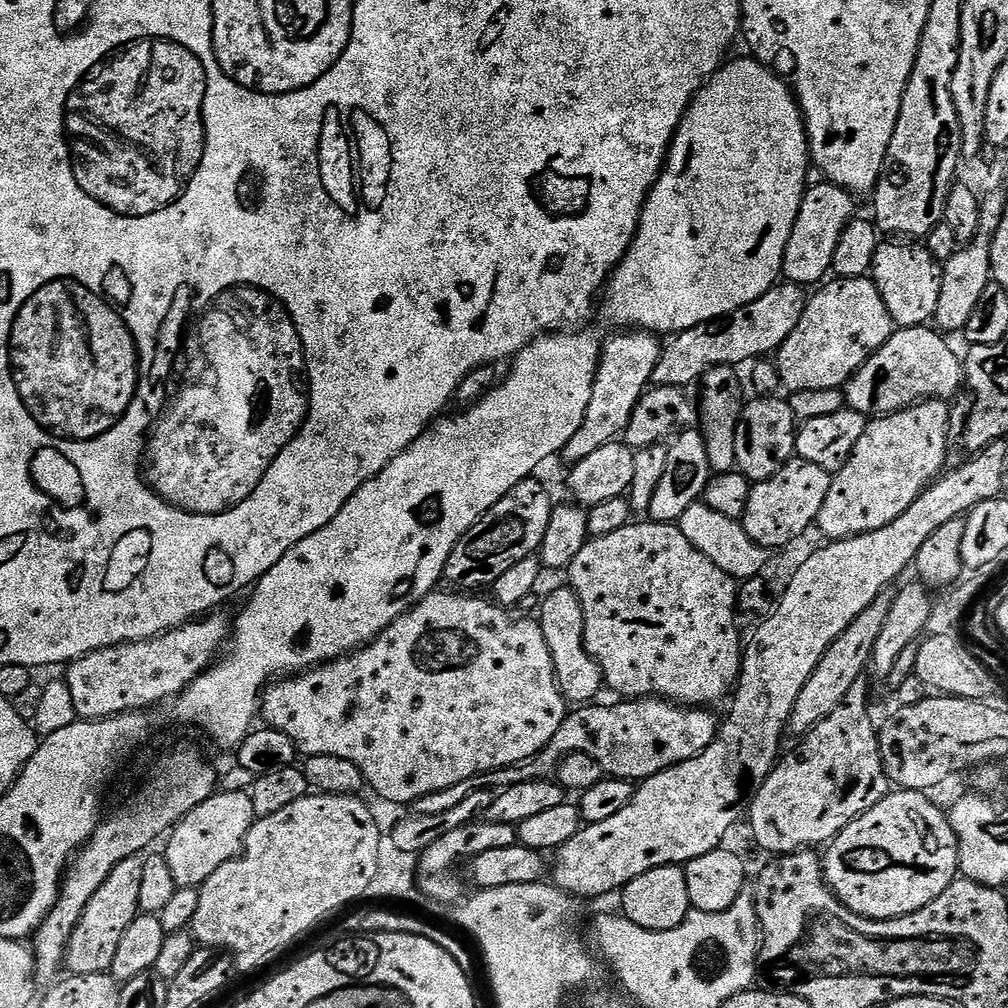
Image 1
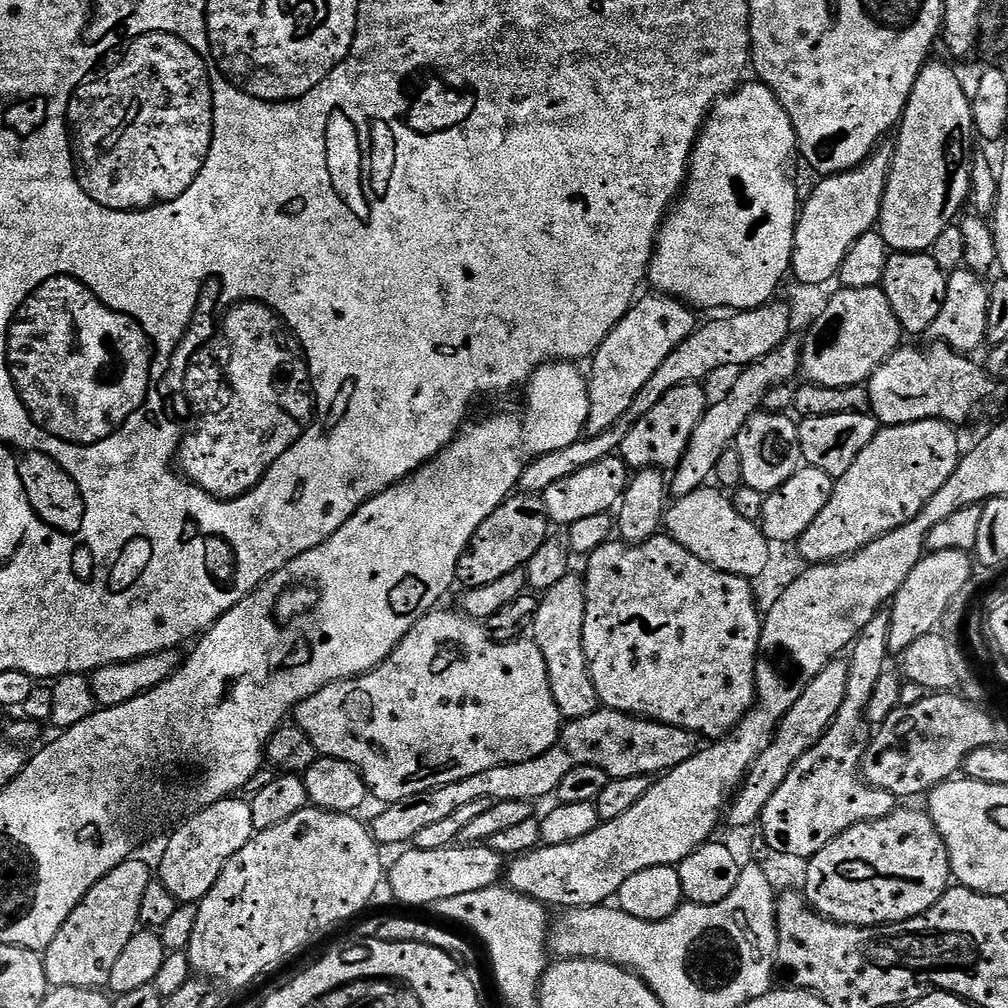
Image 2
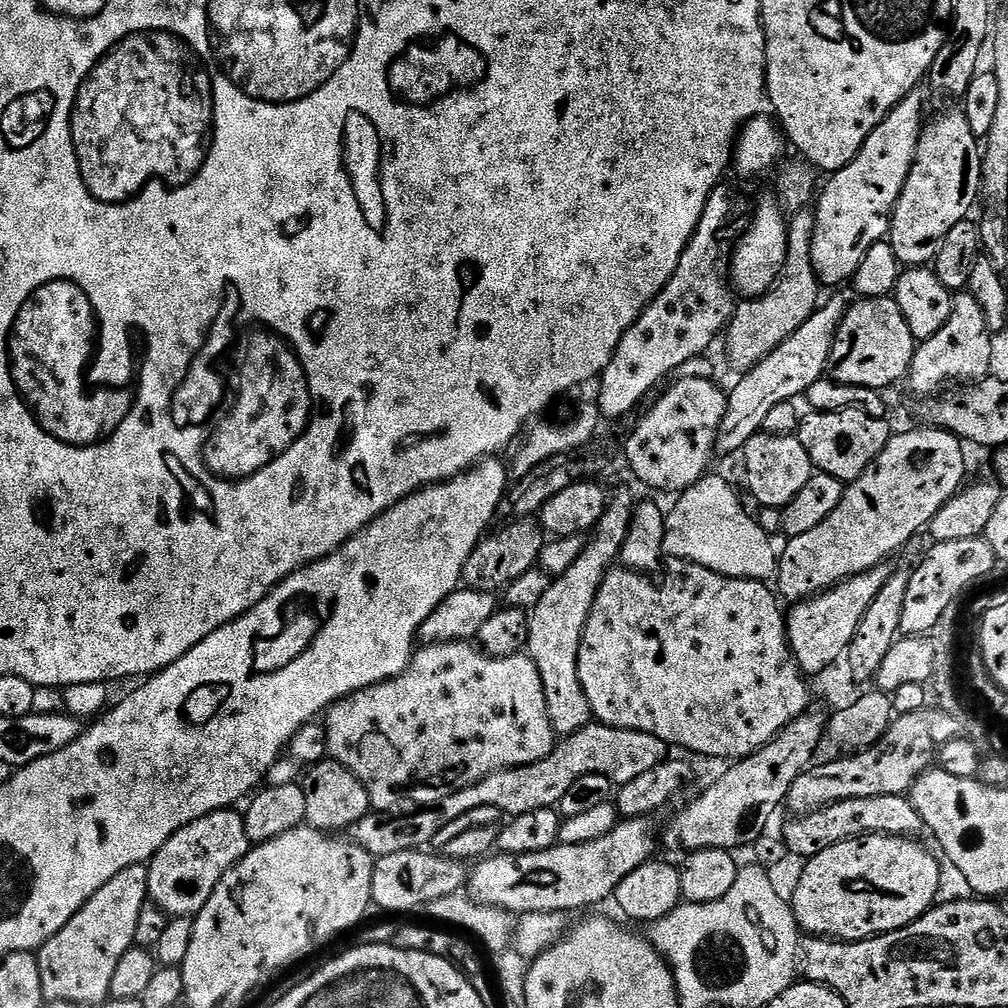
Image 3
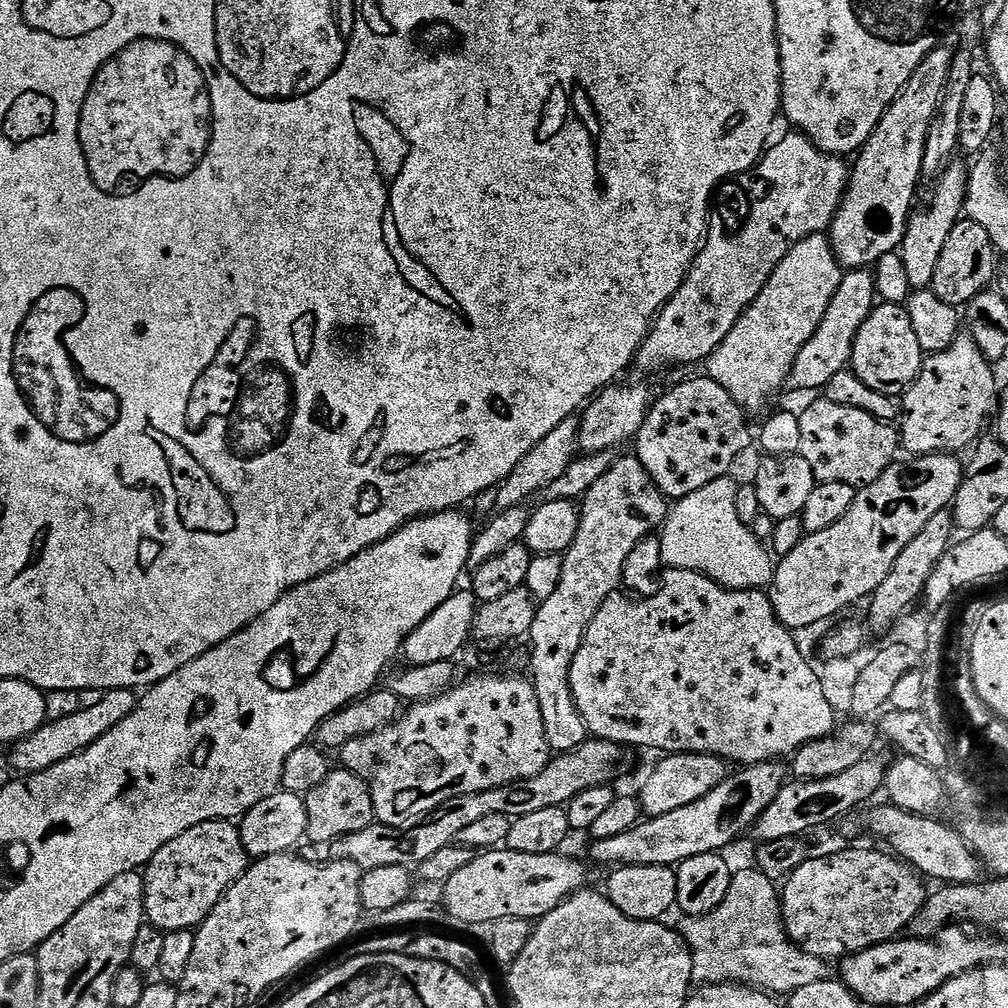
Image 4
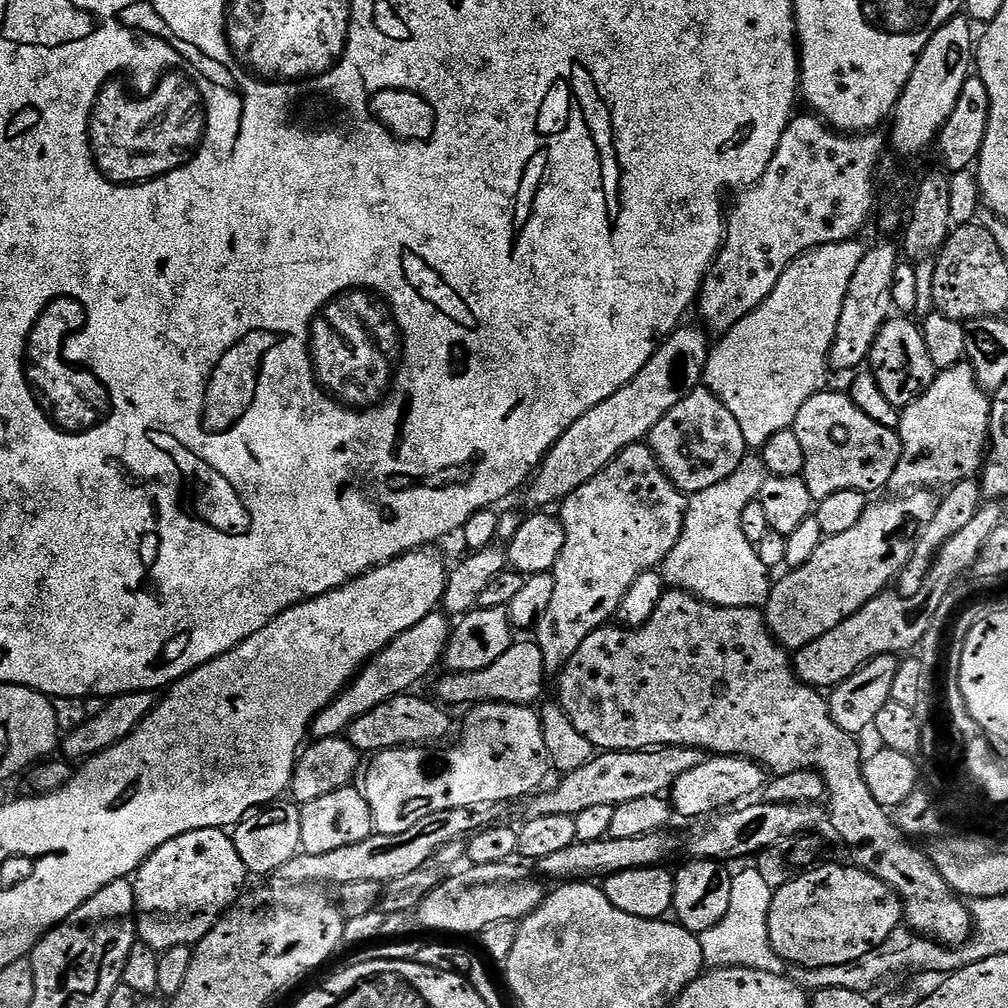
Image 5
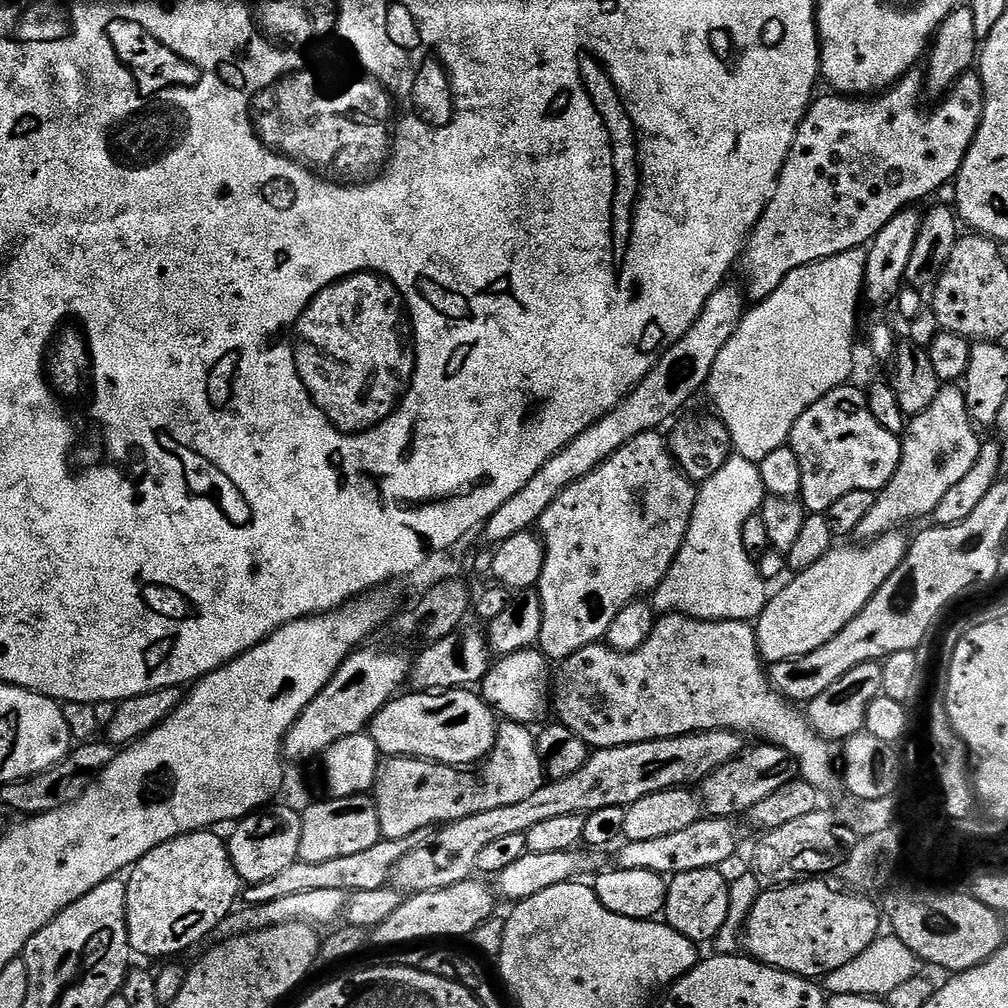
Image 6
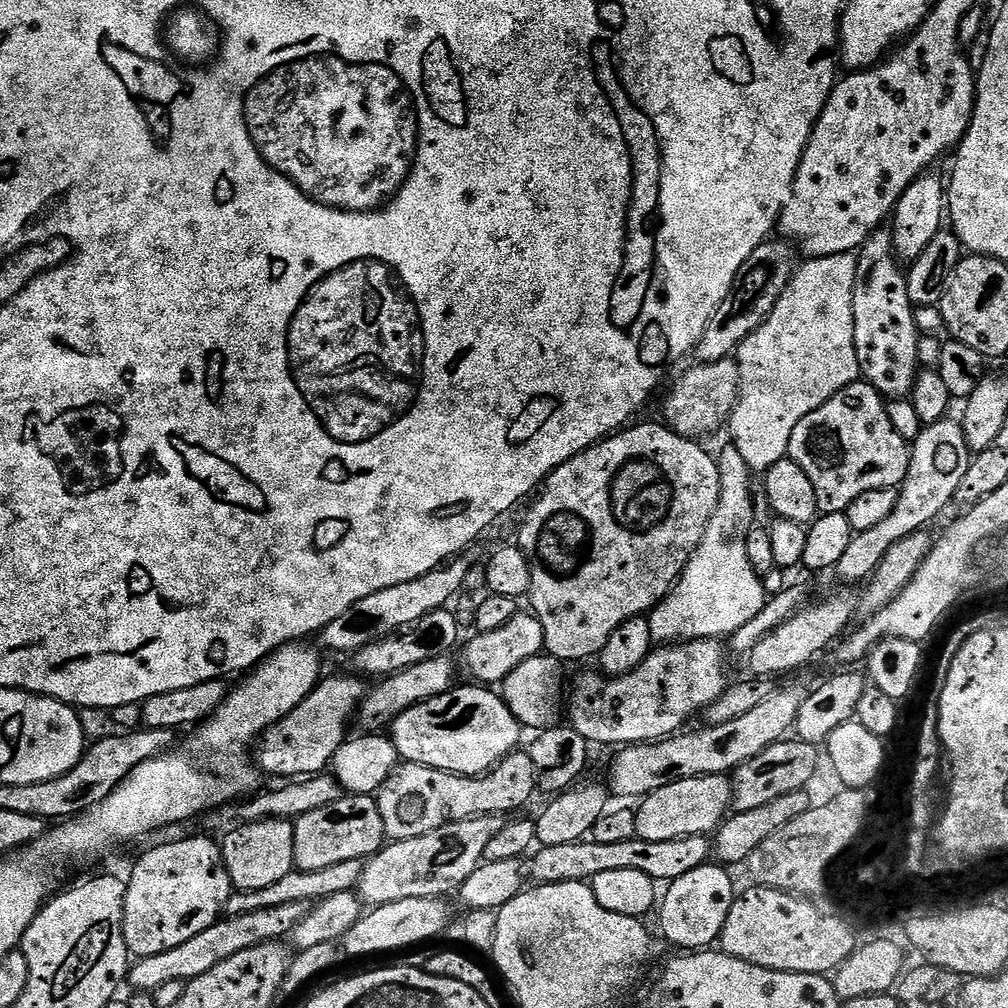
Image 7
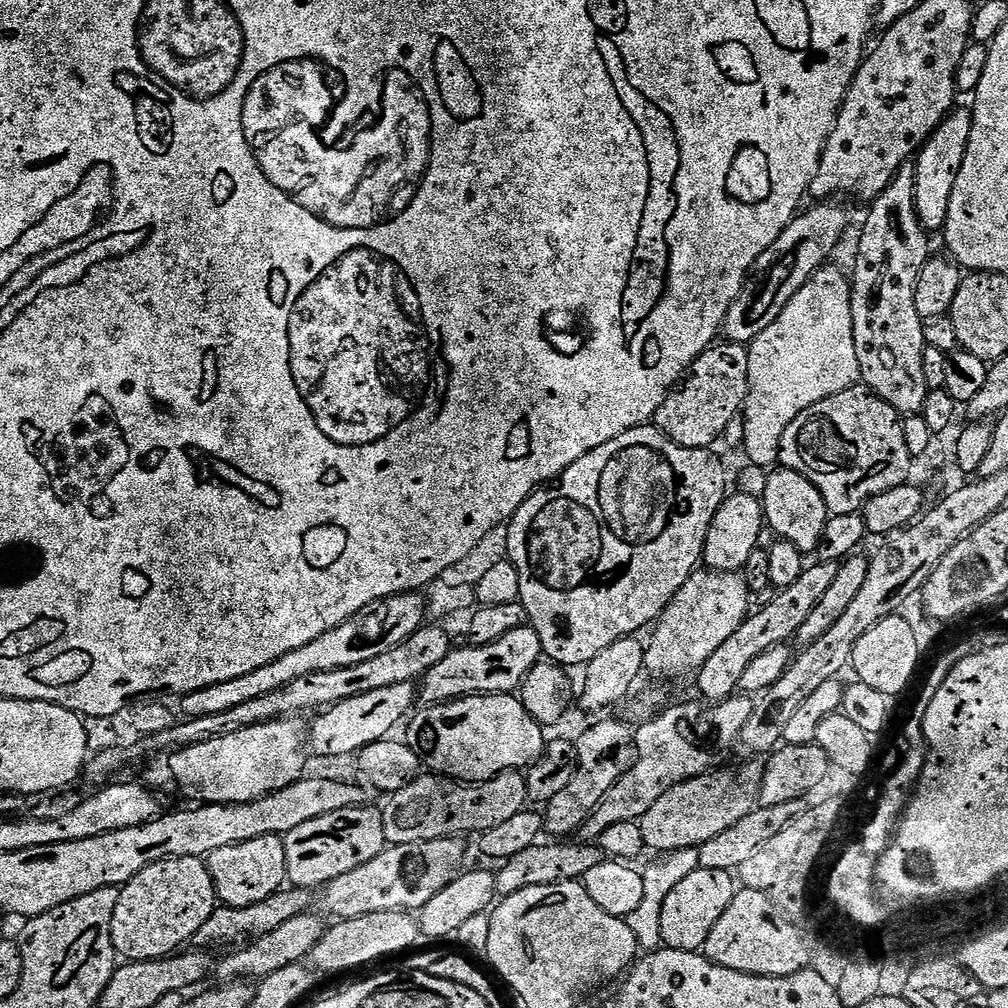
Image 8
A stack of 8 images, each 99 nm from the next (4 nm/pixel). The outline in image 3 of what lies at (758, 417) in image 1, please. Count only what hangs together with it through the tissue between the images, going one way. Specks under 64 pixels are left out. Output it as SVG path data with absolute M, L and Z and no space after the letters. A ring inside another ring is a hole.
M761 430L750 438L750 442L746 442L743 456L744 472L748 475L747 491L758 498L761 508L783 510L787 504L794 502L794 498L798 498L798 494L802 494L802 486L806 486L814 474L810 454L806 454L806 446L802 446L796 434L779 436Z

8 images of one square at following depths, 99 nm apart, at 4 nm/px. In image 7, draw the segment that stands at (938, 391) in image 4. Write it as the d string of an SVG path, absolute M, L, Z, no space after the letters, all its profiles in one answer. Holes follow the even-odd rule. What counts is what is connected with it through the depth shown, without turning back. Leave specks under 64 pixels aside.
M945 418L921 427L918 438L910 444L906 478L898 489L898 502L894 510L890 510L890 514L882 522L878 522L878 526L853 535L850 546L842 553L842 559L835 566L834 575L848 584L859 585L867 581L882 562L886 550L894 546L894 542L902 542L902 538L927 529L928 523L938 519L943 514L944 507L956 500L958 482L962 482L962 474L966 474L969 459L964 430L957 421L955 424L952 418Z

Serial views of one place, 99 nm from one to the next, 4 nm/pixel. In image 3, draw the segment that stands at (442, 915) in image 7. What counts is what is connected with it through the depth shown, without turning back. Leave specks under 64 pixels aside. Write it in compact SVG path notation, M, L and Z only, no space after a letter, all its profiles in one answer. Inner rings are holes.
M621 819L606 838L594 838L594 842L581 844L557 844L550 850L542 850L538 854L525 856L505 856L492 854L479 861L471 869L466 885L466 892L473 900L480 904L492 904L509 914L523 914L525 912L567 912L575 914L579 908L588 908L591 904L600 904L603 900L611 901L616 888L626 878L626 874L634 874L638 866L649 863L653 859L652 851L658 844L658 836L652 833L647 819Z

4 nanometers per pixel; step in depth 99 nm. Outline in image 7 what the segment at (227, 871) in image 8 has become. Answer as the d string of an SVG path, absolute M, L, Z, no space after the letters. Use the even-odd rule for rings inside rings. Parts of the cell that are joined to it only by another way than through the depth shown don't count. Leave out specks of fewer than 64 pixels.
M259 820L253 824L240 824L233 827L232 832L225 840L222 840L224 865L228 871L228 877L232 879L233 889L242 892L263 890L265 886L274 886L274 882L286 878L294 870L296 859L294 858L294 830L291 820Z

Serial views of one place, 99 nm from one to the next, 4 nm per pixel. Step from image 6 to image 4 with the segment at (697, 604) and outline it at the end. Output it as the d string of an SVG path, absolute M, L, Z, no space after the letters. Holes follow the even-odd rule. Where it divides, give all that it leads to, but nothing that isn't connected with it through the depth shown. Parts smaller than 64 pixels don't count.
M732 478L715 480L702 486L702 490L694 490L694 494L686 494L686 498L675 501L669 507L668 517L658 532L661 562L665 569L694 570L709 576L724 588L764 590L771 585L773 557L752 533L751 527L738 518L735 505L737 485Z

